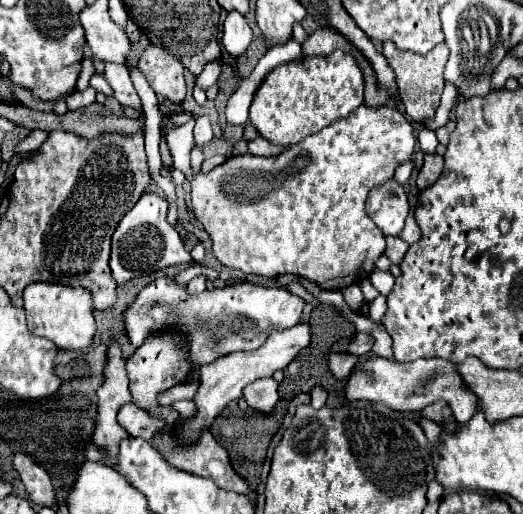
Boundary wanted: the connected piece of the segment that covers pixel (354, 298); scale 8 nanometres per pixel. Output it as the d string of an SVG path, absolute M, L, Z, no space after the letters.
M352 284L352 286L344 288L344 290L342 290L342 294L344 294L346 304L348 304L352 310L358 310L358 308L360 308L360 304L364 302L364 296L362 296L362 292L360 292L360 286L356 286L356 284Z

